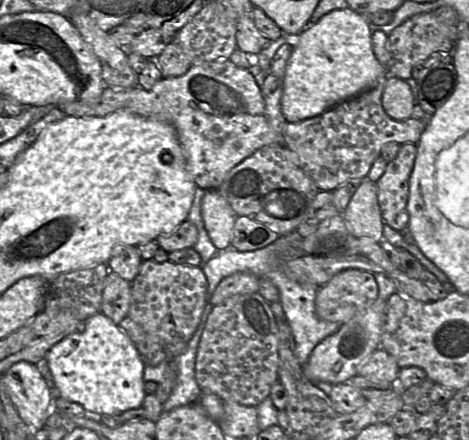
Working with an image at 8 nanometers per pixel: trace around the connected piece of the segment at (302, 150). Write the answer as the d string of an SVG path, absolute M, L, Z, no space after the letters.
M383 76L372 88L340 102L319 116L296 123L285 123L282 134L283 146L297 156L300 167L315 182L319 191L333 191L353 179L367 178L372 163L380 156L381 148L386 143L396 142L400 145L405 143L418 143L426 128L422 121L413 117L396 121L390 118L384 111L382 106L382 93L386 80L386 77Z

